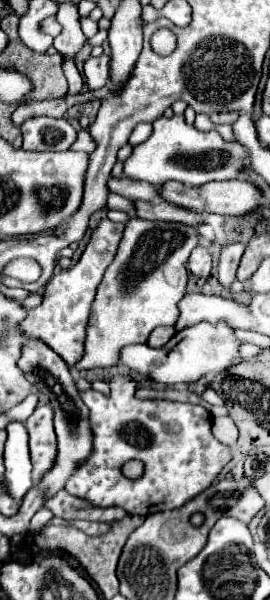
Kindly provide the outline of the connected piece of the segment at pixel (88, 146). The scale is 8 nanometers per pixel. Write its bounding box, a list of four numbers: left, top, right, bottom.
[71,131,95,153]

